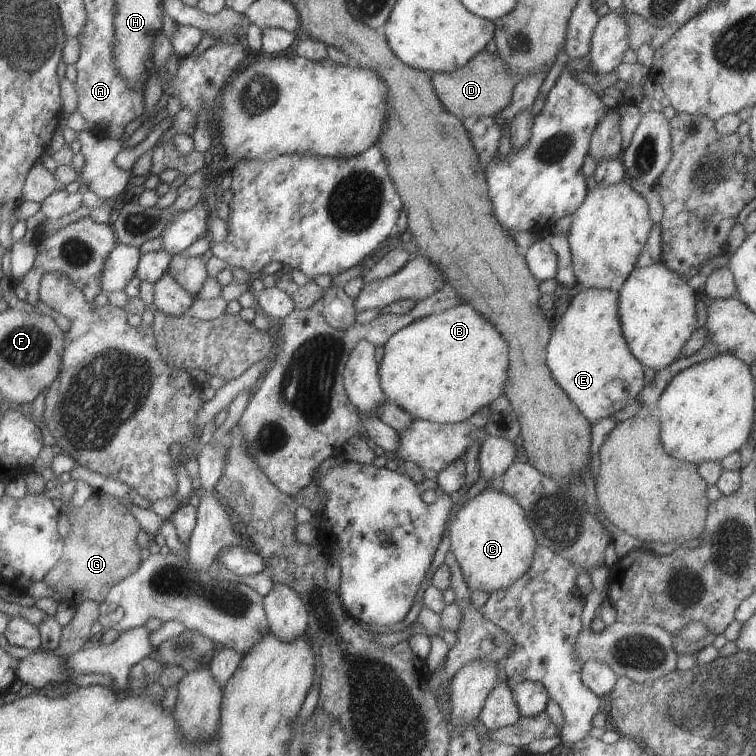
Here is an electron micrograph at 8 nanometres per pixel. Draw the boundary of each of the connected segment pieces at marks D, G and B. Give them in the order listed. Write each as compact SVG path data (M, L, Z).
M485 50L475 54L453 72L433 73L430 79L442 107L460 119L471 115L494 117L510 103L512 88L517 82L517 77L511 74L497 52L491 54Z
M92 490L88 499L78 507L71 507L66 514L68 533L64 537L64 551L61 552L58 563L44 576L44 584L60 594L60 600L72 607L81 604L82 600L92 600L100 603L111 587L131 576L140 565L140 548L135 543L135 536L140 530L139 523L128 507L117 497Z
M461 304L415 320L394 332L382 346L381 363L378 364L380 387L387 401L408 412L413 419L434 423L458 423L467 420L480 408L504 394L508 371L508 344L506 340L469 304Z

